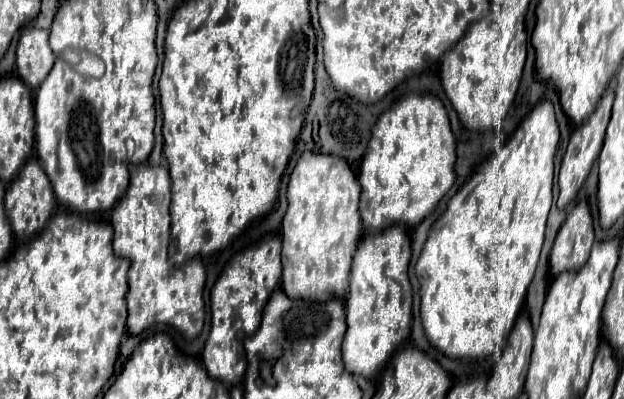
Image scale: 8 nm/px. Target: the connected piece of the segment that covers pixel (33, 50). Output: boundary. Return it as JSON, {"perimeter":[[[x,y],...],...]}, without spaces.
{"perimeter":[[[25,28],[17,46],[17,72],[33,90],[43,82],[53,66],[53,52],[49,48],[49,32],[39,28]]]}

